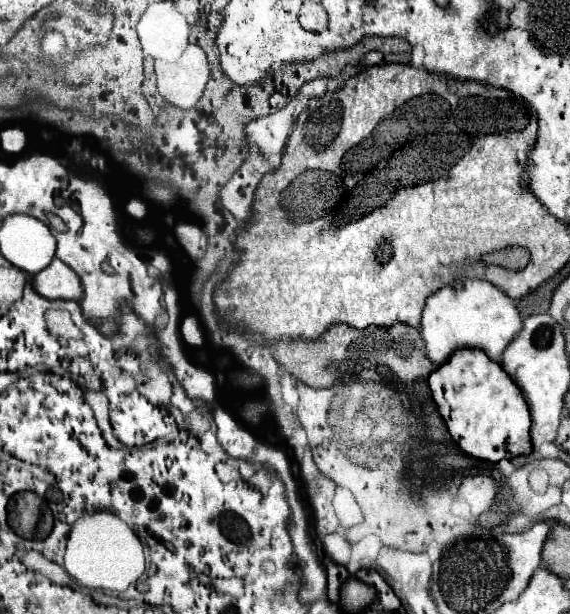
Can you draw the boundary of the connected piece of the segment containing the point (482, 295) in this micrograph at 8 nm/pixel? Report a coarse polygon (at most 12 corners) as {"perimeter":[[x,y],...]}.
{"perimeter":[[489,281],[427,297],[421,337],[439,367],[471,347],[499,363],[521,321]]}

